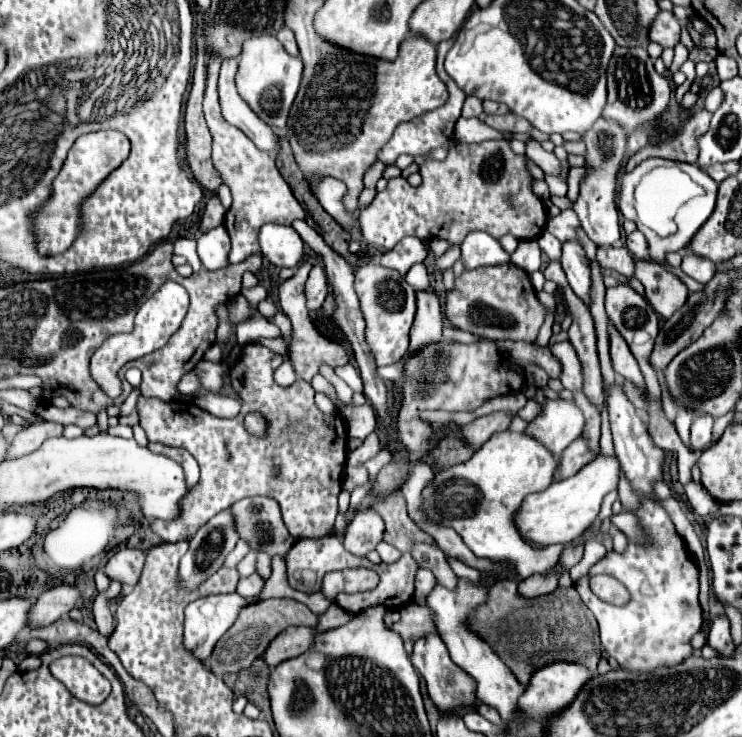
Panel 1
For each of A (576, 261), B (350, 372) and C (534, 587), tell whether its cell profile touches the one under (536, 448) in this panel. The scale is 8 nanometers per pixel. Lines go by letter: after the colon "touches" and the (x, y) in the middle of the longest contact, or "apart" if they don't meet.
A: apart
B: apart
C: touches (538, 573)

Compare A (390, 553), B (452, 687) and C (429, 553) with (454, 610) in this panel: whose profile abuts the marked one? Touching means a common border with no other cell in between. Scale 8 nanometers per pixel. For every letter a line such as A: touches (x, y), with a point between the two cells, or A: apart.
A: apart
B: touches (460, 667)
C: touches (448, 587)

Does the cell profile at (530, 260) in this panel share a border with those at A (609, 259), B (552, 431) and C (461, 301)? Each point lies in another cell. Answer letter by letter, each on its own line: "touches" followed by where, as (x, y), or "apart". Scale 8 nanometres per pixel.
A: apart
B: apart
C: touches (519, 267)

